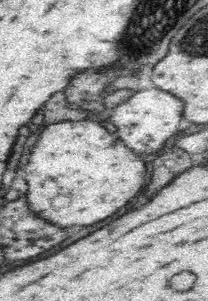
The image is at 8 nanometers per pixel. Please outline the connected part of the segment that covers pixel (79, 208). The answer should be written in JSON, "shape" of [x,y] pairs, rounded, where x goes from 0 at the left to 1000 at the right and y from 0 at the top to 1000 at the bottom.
{"shape":[[[409,395],[370,409],[264,409],[236,415],[197,449],[168,488],[149,495],[139,542],[111,555],[101,581],[130,598],[130,638],[115,668],[163,724],[202,731],[226,748],[332,761],[332,754],[428,754],[534,714],[553,714],[582,688],[601,688],[659,641],[697,621],[688,535],[649,528],[591,475],[476,422],[447,399]]]}

